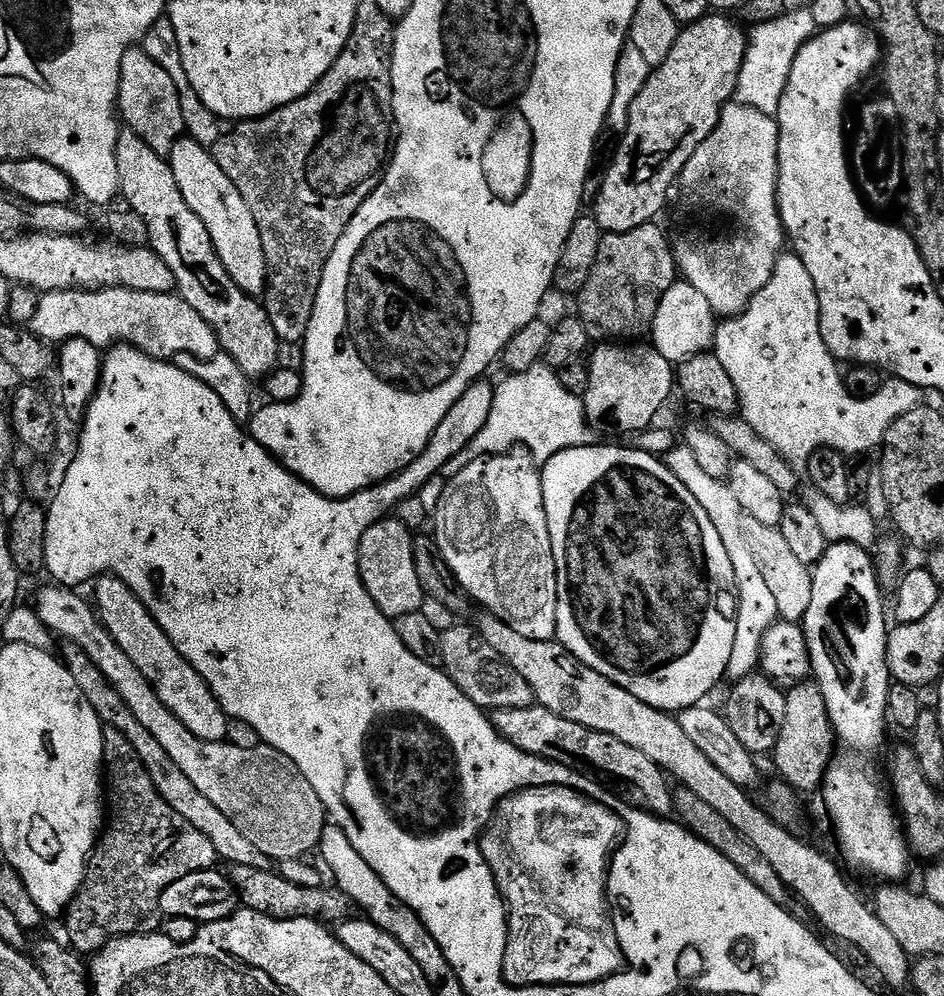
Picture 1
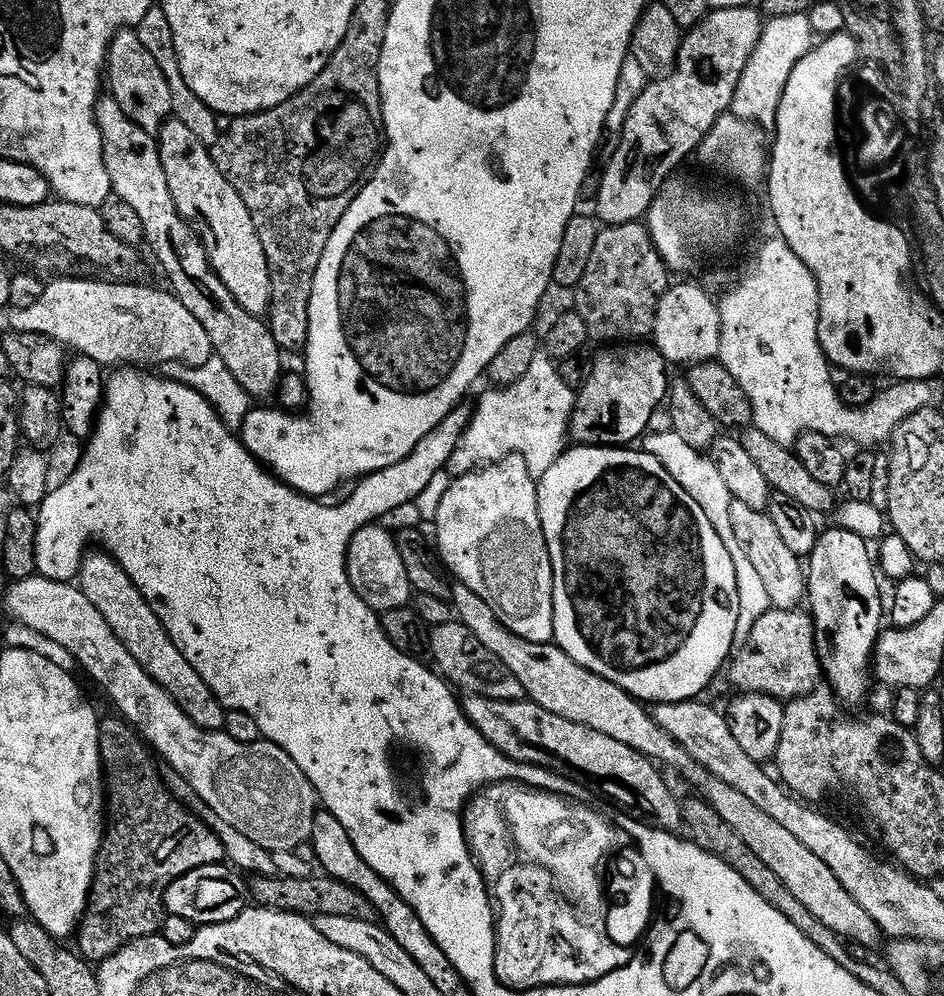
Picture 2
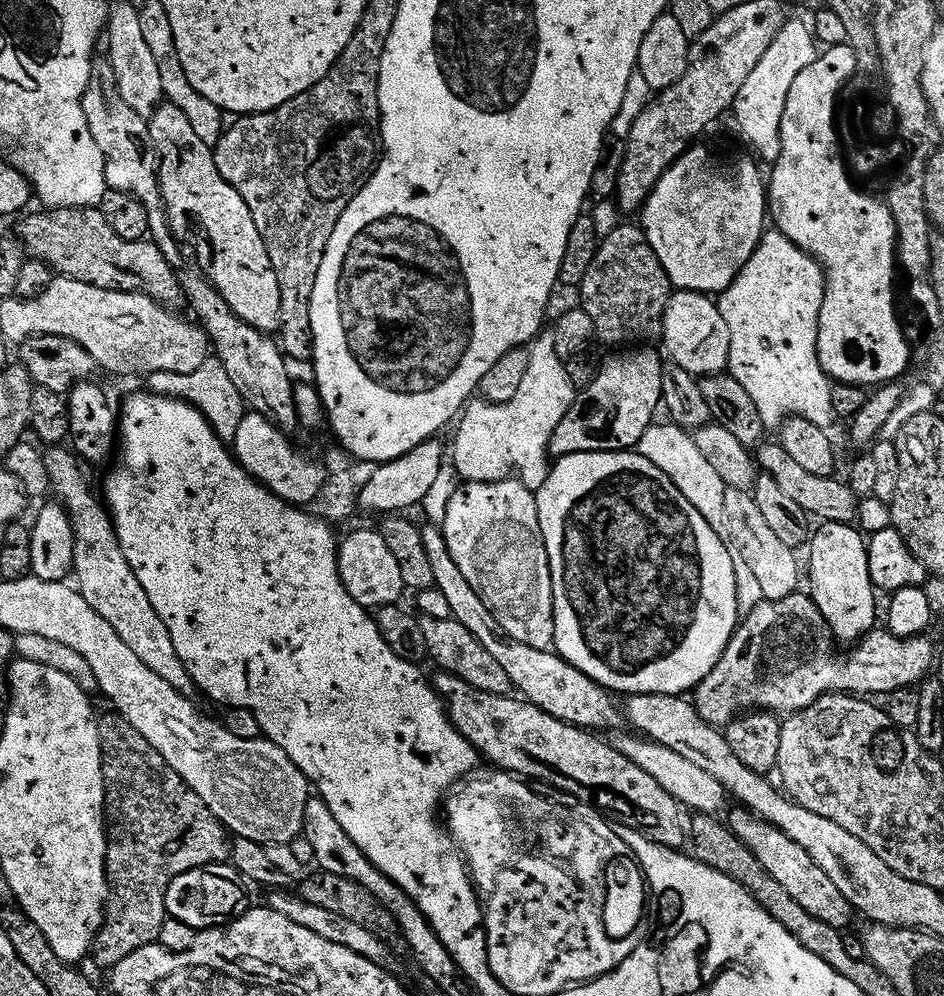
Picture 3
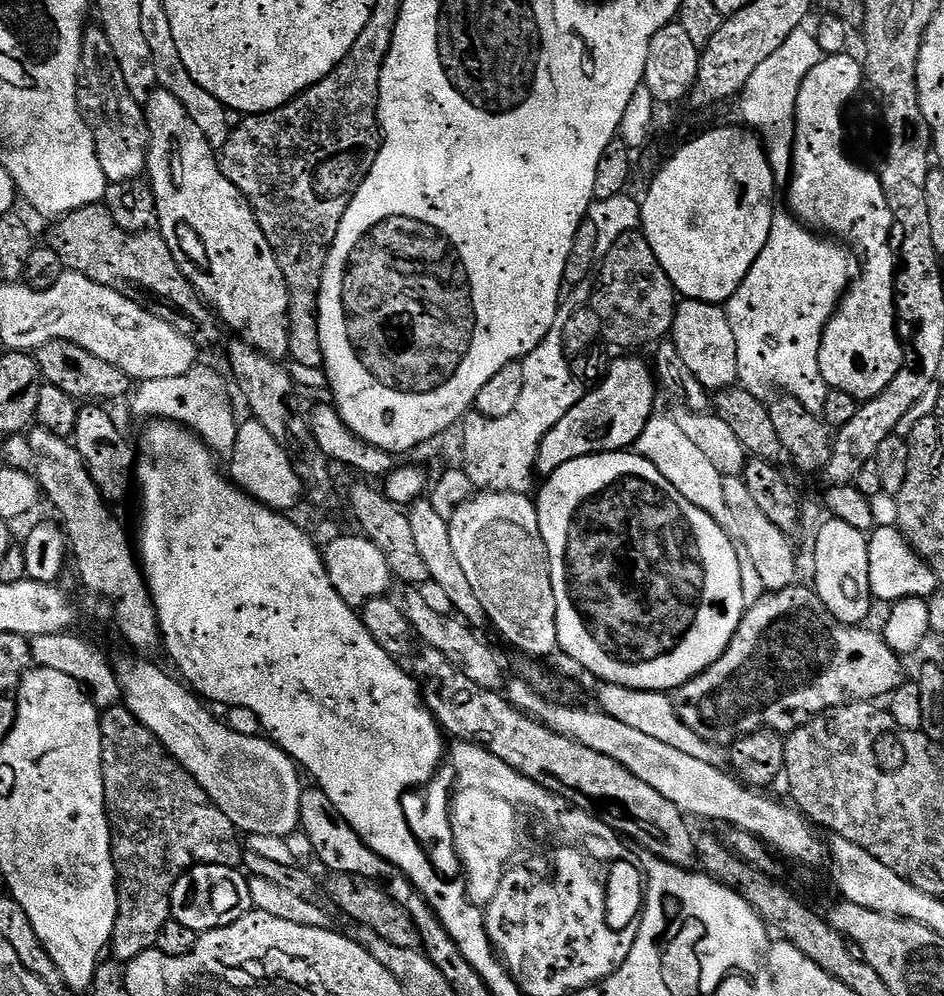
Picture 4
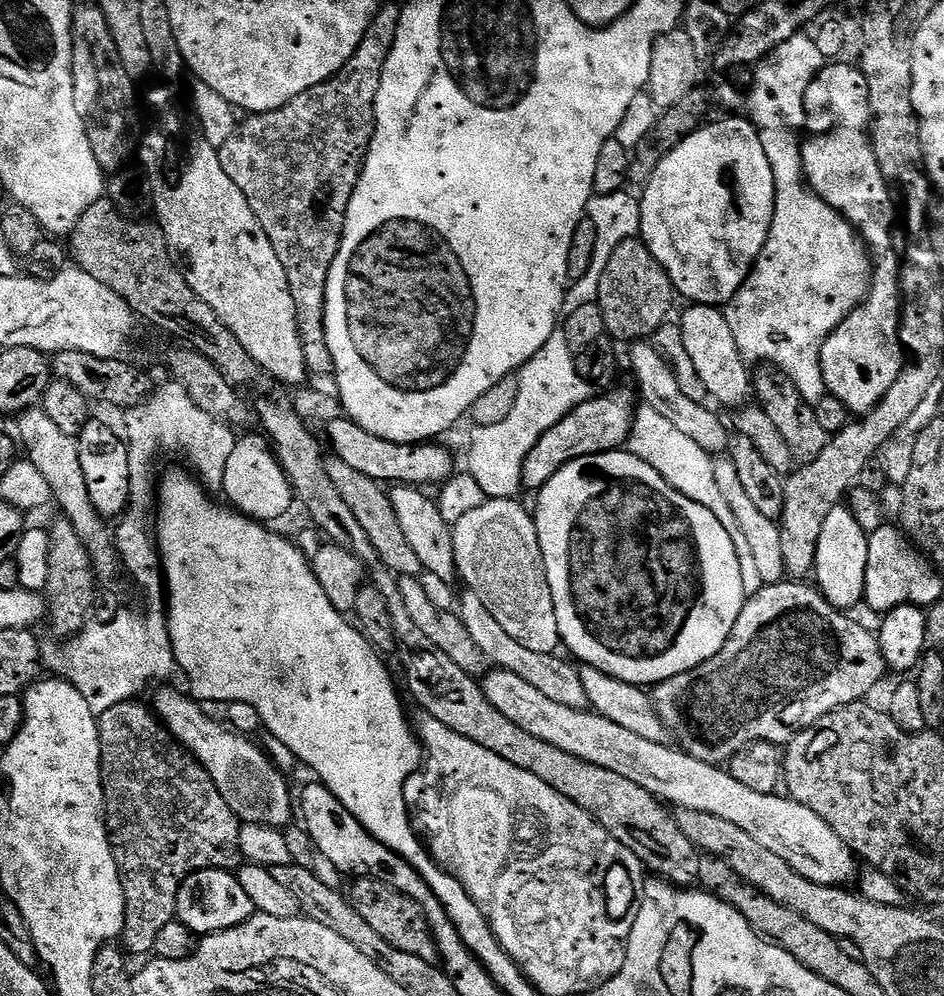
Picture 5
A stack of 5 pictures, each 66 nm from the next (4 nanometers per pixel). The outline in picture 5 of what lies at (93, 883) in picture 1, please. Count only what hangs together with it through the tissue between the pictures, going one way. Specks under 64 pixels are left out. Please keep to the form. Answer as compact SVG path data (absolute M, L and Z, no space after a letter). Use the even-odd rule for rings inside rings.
M131 699L118 706L110 706L110 710L99 713L98 723L104 815L110 829L112 853L120 871L126 902L122 944L132 956L147 957L155 949L158 933L170 921L177 919L178 890L185 878L204 868L239 869L244 855L240 849L242 821L214 784L214 778L183 744L174 739L149 705L147 708L144 704L136 703L140 702Z

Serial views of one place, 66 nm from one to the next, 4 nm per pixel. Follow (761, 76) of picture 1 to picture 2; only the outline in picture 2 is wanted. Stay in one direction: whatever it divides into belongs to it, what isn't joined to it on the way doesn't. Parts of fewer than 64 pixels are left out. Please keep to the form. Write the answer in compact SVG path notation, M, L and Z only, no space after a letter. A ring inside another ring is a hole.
M790 14L786 18L771 17L764 28L764 34L746 70L742 74L742 82L734 94L731 115L751 120L765 130L776 127L776 112L784 103L784 91L790 82L792 71L802 58L812 52L818 37L810 26L810 18L806 14Z

